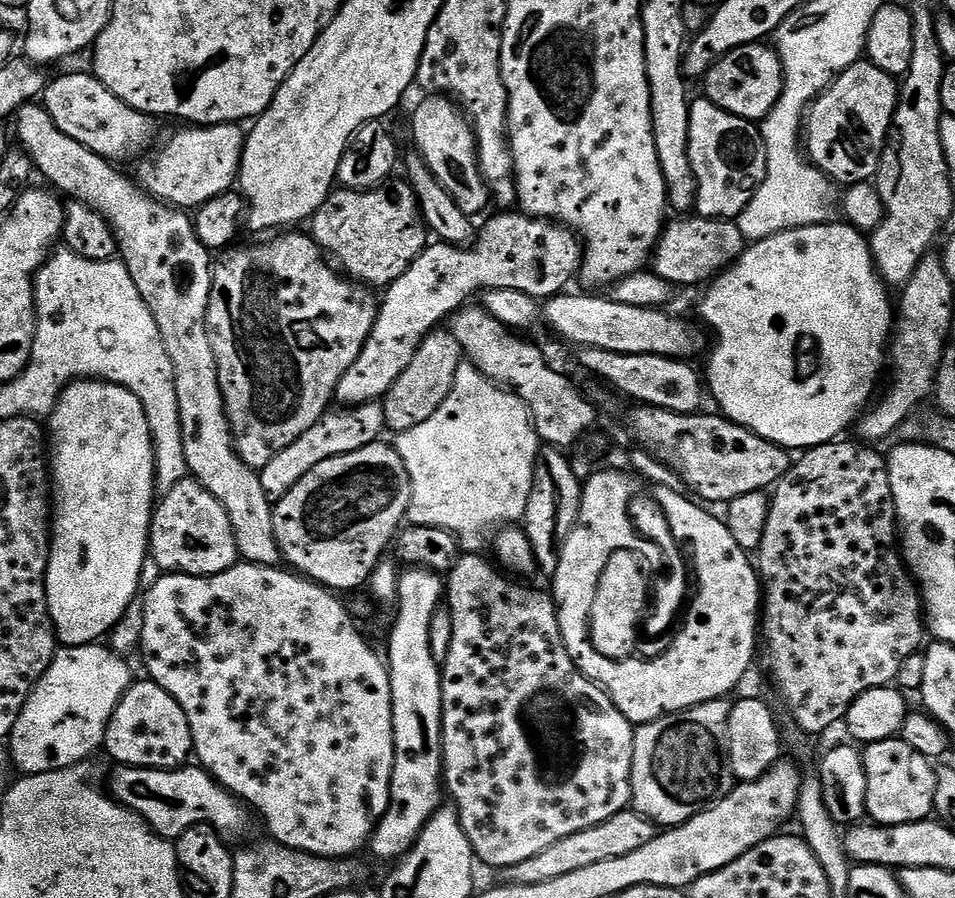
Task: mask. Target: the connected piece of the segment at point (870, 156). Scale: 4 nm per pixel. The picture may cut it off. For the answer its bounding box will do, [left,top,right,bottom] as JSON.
[802,59,900,186]

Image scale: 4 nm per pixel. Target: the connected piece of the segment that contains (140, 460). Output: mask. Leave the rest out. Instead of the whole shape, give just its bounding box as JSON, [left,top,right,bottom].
[46,378,158,648]

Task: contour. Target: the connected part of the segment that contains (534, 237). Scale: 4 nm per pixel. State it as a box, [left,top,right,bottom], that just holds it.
[334,210,584,406]

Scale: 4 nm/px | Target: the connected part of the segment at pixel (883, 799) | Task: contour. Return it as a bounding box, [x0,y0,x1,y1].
[862,738,937,828]

